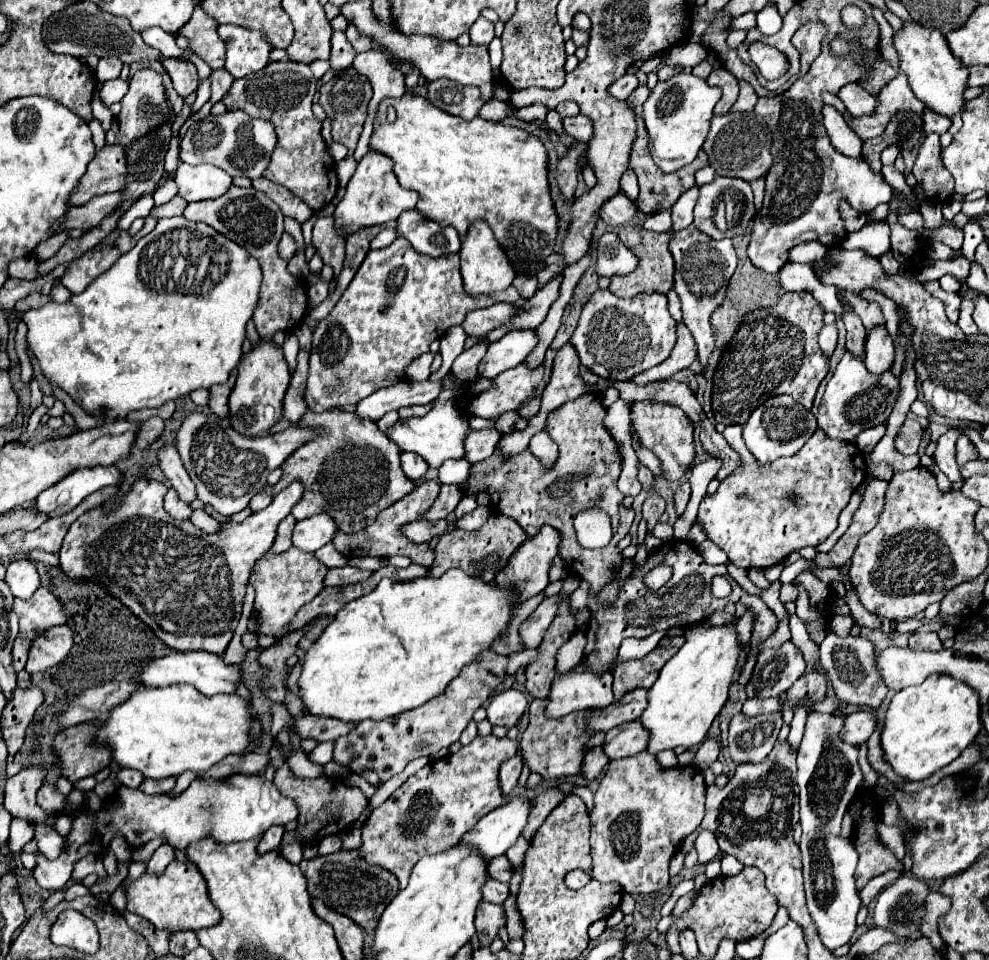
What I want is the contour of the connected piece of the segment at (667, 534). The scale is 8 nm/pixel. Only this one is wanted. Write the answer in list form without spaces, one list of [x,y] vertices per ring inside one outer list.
[[[658,522],[653,529],[653,535],[662,542],[667,542],[673,538],[673,528],[668,523]]]

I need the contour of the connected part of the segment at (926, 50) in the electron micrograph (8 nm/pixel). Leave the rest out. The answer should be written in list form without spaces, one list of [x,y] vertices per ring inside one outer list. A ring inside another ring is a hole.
[[[908,20],[902,24],[902,28],[894,34],[894,48],[900,58],[900,68],[908,76],[908,82],[914,90],[914,94],[934,112],[944,116],[954,116],[962,110],[964,100],[962,92],[966,90],[966,78],[968,68],[960,64],[960,60],[954,58],[950,52],[944,34],[940,30],[926,28],[920,22]]]

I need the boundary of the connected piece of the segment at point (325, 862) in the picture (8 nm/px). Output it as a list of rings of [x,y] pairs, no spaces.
[[[340,850],[330,856],[302,860],[300,870],[308,880],[310,896],[320,898],[328,908],[348,916],[366,932],[372,932],[376,928],[376,920],[380,918],[380,912],[384,912],[384,908],[400,890],[398,878],[392,872],[384,870],[382,866],[366,864],[366,860],[360,858],[358,850]]]

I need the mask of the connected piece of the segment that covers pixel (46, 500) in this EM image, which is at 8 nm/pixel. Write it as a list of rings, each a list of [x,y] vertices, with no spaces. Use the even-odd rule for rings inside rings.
[[[94,466],[94,468],[78,468],[62,478],[58,484],[46,488],[36,498],[36,508],[40,512],[48,512],[48,516],[62,516],[74,510],[86,496],[92,492],[114,486],[122,480],[122,474],[114,466]]]

